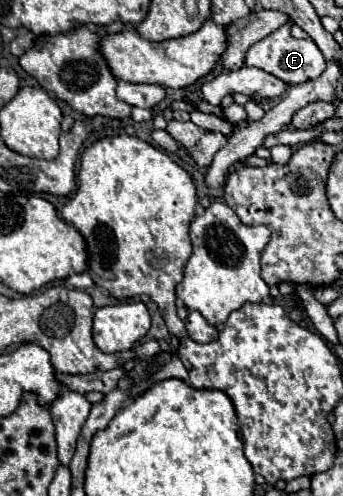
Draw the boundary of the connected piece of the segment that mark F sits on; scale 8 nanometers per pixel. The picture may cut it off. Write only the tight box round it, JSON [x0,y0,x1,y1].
[245,24,325,86]

